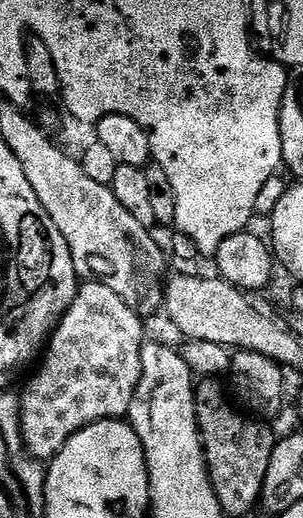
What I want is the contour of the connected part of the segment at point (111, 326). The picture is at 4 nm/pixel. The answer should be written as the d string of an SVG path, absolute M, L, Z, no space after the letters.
M86 282L79 287L72 306L62 315L61 322L58 323L58 327L54 329L48 341L48 347L44 352L44 359L41 361L41 364L43 363L42 369L31 378L30 385L23 392L20 392L20 399L22 401L22 443L25 444L27 453L35 461L49 462L53 460L54 455L68 442L68 438L75 436L81 428L86 428L89 424L95 424L101 420L117 420L125 417L129 413L132 402L134 401L134 395L138 389L138 383L140 382L140 374L142 373L142 345L144 343L142 323L144 323L143 317L139 313L133 312L122 301L120 294L115 294L113 290L108 290L108 286Z

